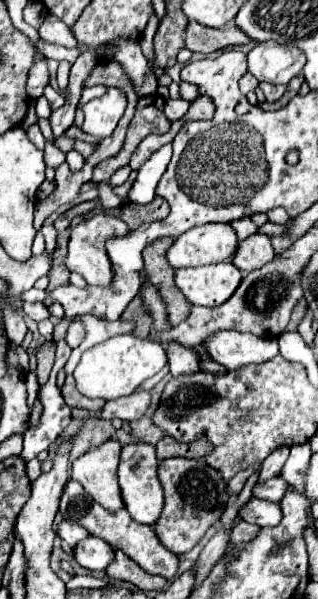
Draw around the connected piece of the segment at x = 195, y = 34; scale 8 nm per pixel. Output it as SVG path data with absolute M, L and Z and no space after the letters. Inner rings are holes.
M189 22L187 32L185 32L185 46L191 52L217 52L223 50L227 46L235 46L235 44L249 44L253 42L245 32L241 32L241 28L233 26L225 26L225 28L209 28L197 22Z

